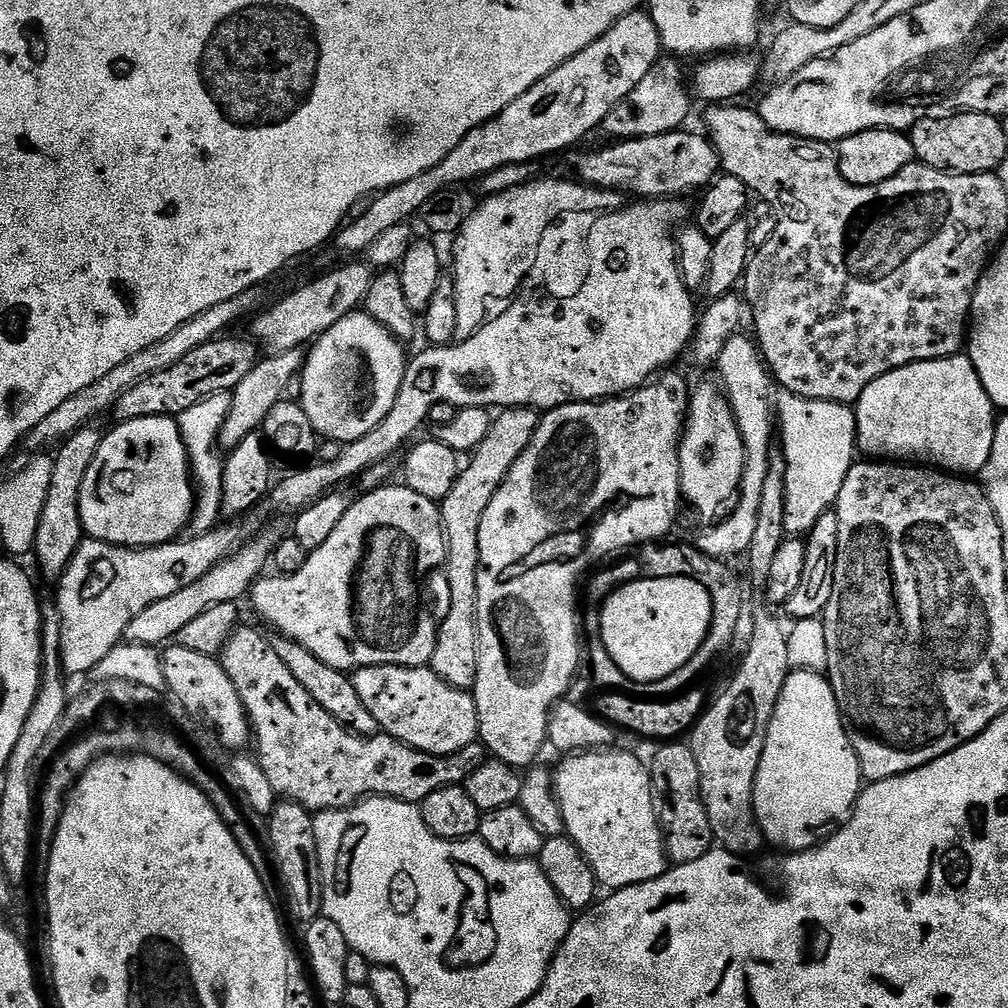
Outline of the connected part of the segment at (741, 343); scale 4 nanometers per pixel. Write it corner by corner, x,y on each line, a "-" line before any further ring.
737,334
730,338
730,342
726,342
718,361
719,383
736,415
736,425
740,428
747,455
763,457
769,451
768,443
772,440
772,412
768,409
768,399
772,396
774,380
761,357
759,347
749,337
748,340
744,334

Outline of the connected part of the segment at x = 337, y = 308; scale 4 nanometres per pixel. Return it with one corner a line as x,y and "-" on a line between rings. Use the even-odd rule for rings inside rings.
344,262
341,268
304,284
293,290
289,296
278,301
273,308
268,308
252,324
251,339
265,353
285,352
311,345
330,326
342,322
351,312
363,305
366,294
372,285
373,269
367,263

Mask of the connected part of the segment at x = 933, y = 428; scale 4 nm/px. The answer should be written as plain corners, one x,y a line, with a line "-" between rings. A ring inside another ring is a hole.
967,354
948,356
944,360
920,360
870,382
870,386
866,386
856,401
854,411
857,449
863,455
864,452
868,455
865,457
880,462
913,460
942,472
972,478
975,477
975,472
976,475
983,473
994,446
998,412

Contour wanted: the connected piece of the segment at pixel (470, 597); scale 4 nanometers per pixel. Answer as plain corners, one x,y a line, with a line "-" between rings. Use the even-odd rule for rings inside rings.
505,408
491,421
489,433
482,439
476,451
467,457
456,477
450,494
439,501
440,521
444,527
444,541
448,543
448,553
442,571
449,578
450,612
442,617
436,629
436,645
432,655
431,669
438,678
450,686
472,690
476,687
478,670
478,650
476,649
476,607
478,606
478,526
486,506
502,486
510,466
530,446
536,428
540,424
541,413
535,408

